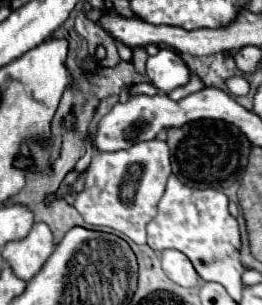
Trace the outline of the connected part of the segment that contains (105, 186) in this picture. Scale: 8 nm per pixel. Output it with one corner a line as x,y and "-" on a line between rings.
153,139
117,153
99,153
85,173
85,189
75,195
75,207
97,229
109,229
125,241
145,243
147,223
157,215
157,205
171,175
167,143

